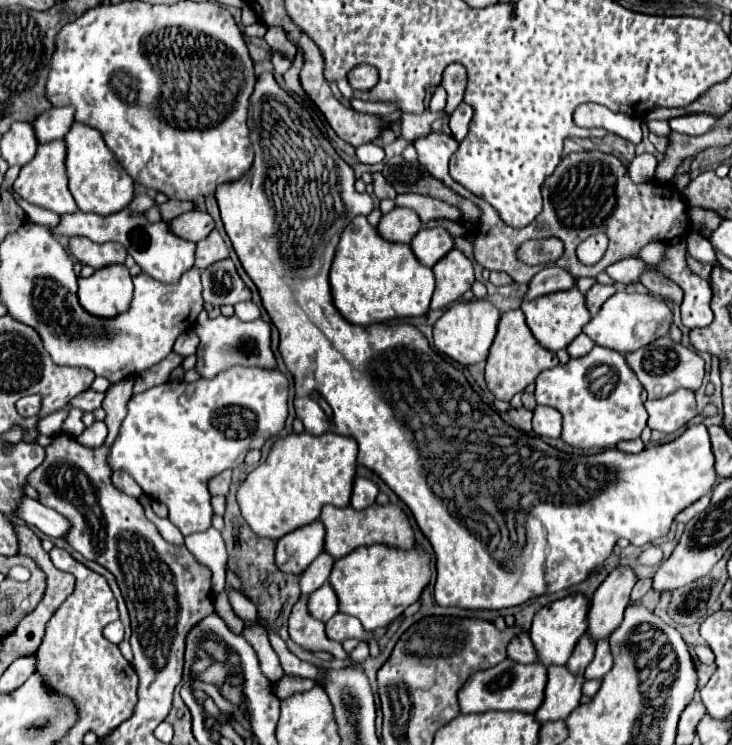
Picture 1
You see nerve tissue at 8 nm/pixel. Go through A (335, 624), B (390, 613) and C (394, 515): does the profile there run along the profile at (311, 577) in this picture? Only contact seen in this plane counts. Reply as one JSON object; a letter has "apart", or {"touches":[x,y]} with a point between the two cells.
{"A":"apart","B":{"touches":[331,570]},"C":{"touches":[330,555]}}

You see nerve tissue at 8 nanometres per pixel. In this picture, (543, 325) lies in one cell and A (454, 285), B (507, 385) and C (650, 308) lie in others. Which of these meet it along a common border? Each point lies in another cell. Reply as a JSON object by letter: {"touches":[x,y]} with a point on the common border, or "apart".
{"A":"apart","B":{"touches":[532,333]},"C":{"touches":[586,324]}}

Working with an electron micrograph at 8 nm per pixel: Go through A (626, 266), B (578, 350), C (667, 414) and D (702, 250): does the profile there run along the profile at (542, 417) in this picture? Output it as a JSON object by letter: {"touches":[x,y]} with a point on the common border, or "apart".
{"A":"apart","B":"apart","C":"apart","D":"apart"}

